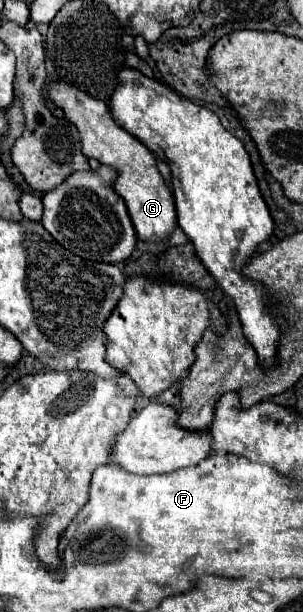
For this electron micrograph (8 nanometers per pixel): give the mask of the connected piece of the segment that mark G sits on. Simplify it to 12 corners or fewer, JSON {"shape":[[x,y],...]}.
{"shape":[[67,83],[49,95],[77,125],[83,155],[119,171],[139,239],[177,227],[153,153],[109,105]]}

